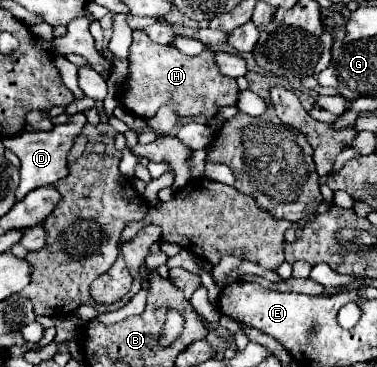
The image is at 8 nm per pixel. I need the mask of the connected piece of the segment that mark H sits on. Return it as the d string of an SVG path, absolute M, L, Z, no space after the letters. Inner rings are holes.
M133 31L133 43L129 53L129 75L123 85L121 105L137 117L149 119L161 105L175 105L181 117L215 115L217 107L237 105L239 87L235 79L225 77L213 65L213 49L205 49L197 57L181 53L173 45L159 45L143 31Z

